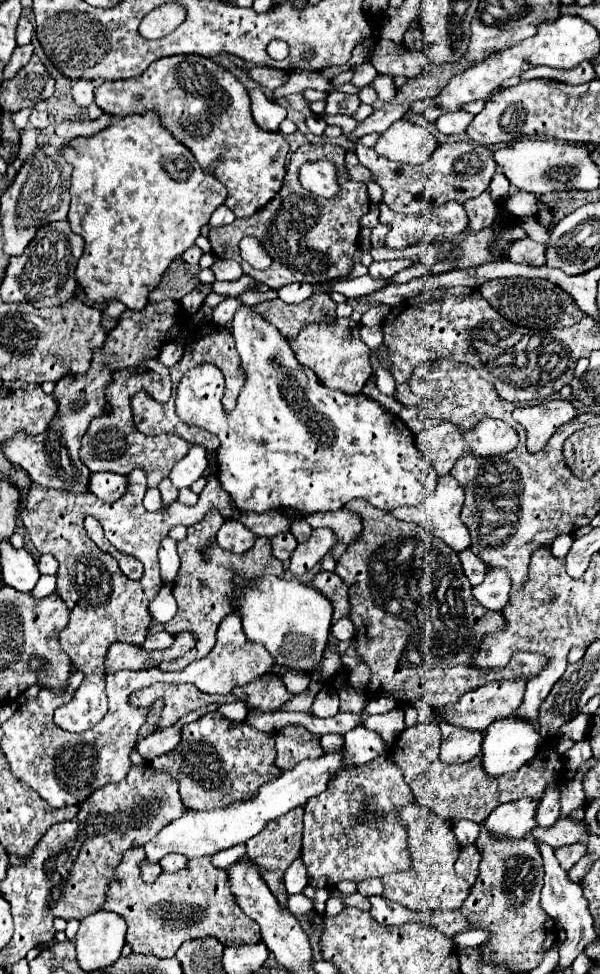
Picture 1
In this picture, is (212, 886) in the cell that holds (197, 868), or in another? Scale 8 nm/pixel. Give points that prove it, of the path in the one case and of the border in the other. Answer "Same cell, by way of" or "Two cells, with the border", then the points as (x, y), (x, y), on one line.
Same cell, by way of (202, 880)

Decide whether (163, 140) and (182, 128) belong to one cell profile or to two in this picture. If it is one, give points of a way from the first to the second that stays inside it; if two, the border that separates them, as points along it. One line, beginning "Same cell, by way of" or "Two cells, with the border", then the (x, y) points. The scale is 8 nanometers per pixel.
Two cells, with the border (156, 113), (160, 114), (164, 127), (169, 129), (174, 134), (174, 137), (181, 144), (184, 144), (189, 149), (189, 152), (194, 154)

